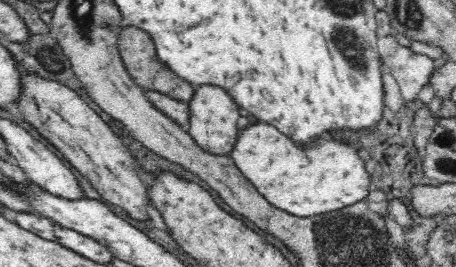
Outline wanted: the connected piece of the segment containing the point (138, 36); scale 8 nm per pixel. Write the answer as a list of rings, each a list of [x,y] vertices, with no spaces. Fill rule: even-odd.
[[[123,26],[117,40],[119,54],[123,59],[124,66],[128,74],[140,87],[147,87],[148,89],[162,92],[183,102],[189,102],[192,99],[196,86],[174,75],[165,66],[165,63],[159,59],[156,48],[154,47],[154,42],[146,31],[136,29],[134,26]]]

